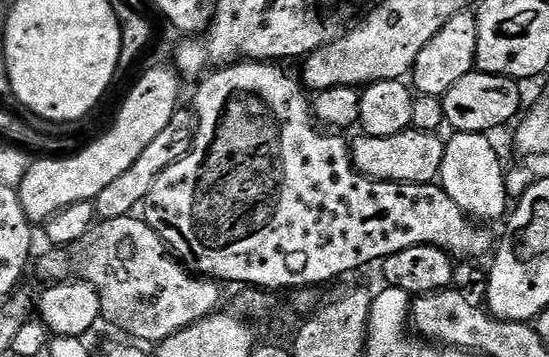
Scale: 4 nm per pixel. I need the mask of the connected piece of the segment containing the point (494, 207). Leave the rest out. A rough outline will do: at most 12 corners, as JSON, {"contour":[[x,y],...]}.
{"contour":[[452,132],[438,183],[477,222],[510,208],[491,135]]}

